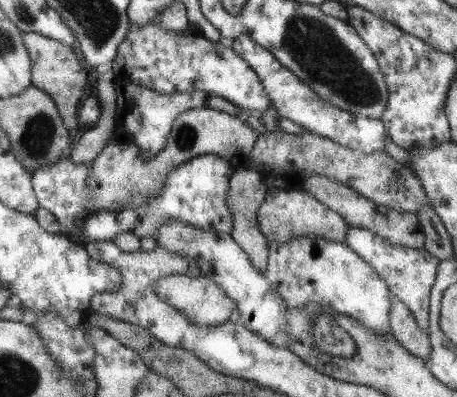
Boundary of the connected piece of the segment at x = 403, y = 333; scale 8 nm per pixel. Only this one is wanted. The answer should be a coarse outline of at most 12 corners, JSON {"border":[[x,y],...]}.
{"border":[[392,296],[391,334],[414,357],[426,362],[429,335],[412,312]]}

